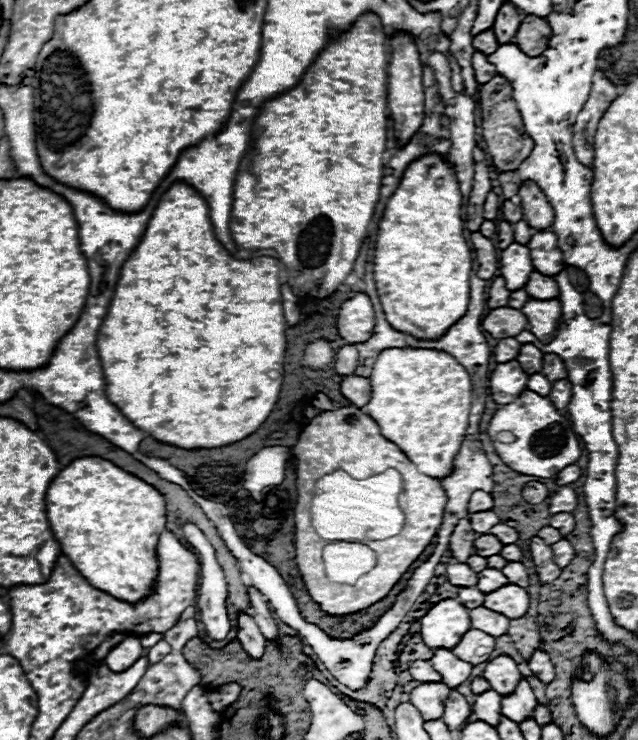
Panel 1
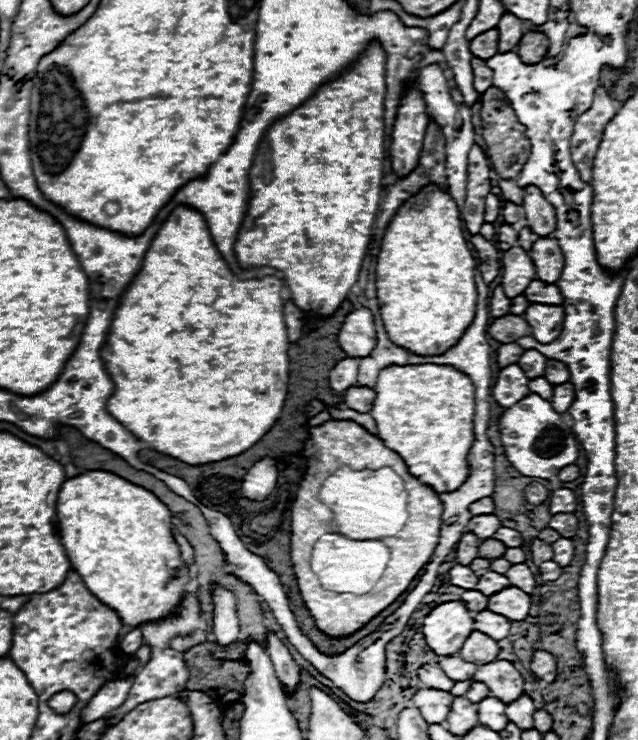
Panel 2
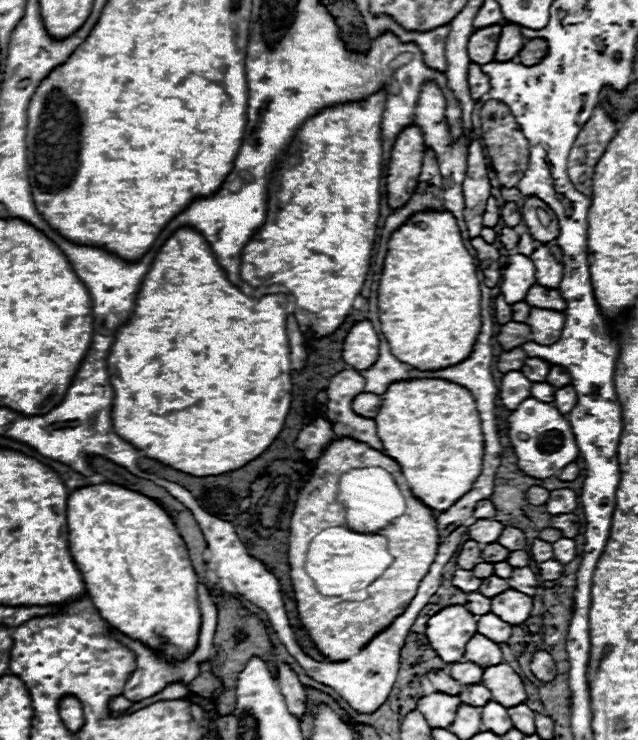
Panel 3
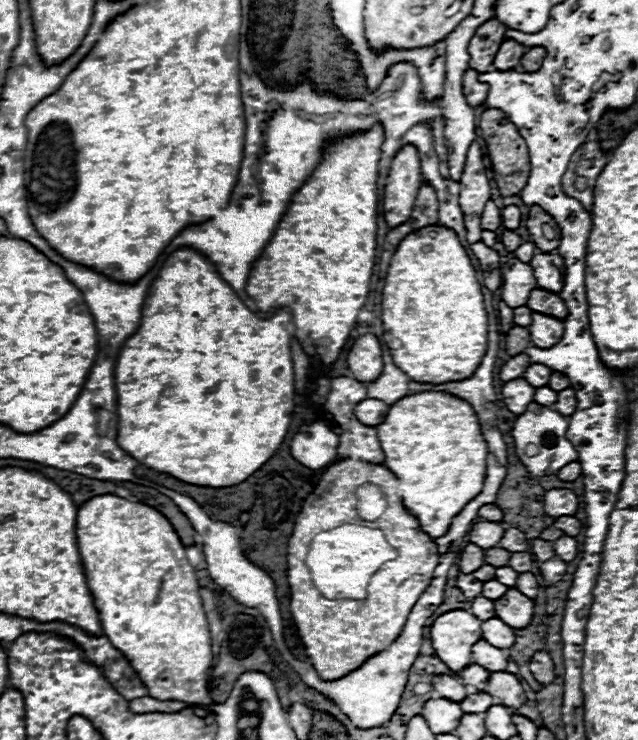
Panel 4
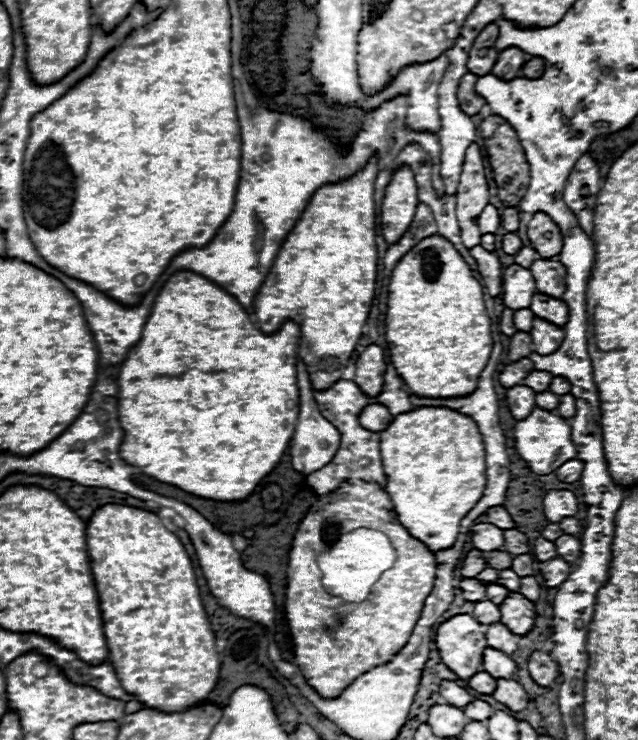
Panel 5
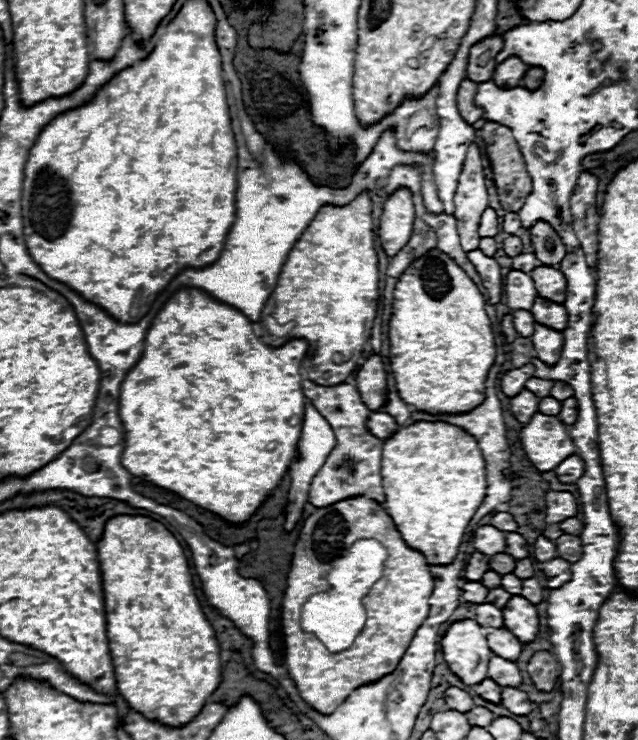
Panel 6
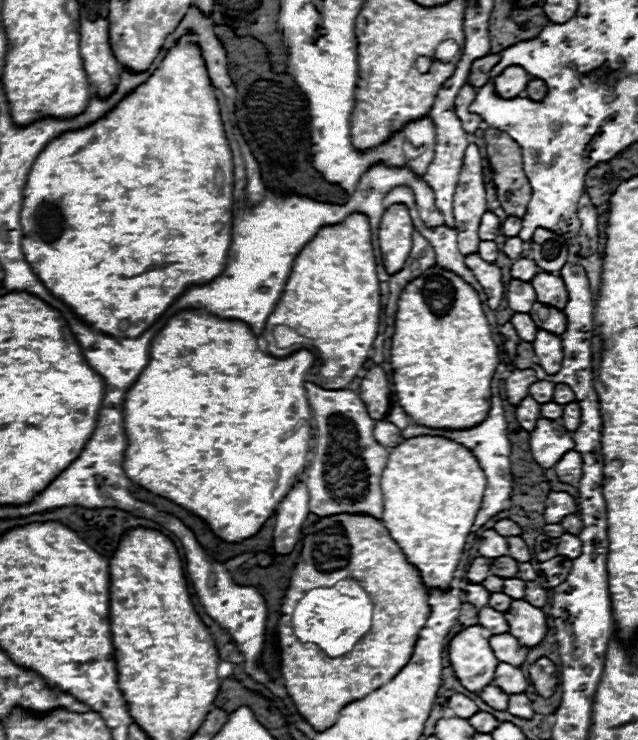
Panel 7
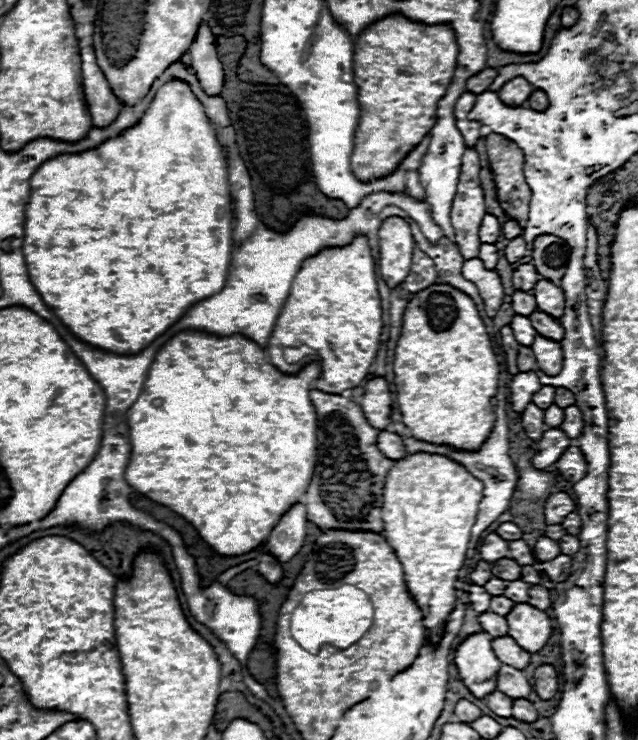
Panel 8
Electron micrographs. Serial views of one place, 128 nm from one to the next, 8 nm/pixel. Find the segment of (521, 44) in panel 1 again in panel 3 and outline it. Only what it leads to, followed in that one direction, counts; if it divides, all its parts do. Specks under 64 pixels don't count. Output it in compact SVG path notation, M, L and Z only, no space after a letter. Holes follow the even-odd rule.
M534 38L534 40L530 40L530 42L524 46L524 50L520 50L520 54L516 56L516 60L518 60L520 64L524 64L524 66L536 66L536 64L542 62L542 58L546 56L546 52L548 52L546 40Z

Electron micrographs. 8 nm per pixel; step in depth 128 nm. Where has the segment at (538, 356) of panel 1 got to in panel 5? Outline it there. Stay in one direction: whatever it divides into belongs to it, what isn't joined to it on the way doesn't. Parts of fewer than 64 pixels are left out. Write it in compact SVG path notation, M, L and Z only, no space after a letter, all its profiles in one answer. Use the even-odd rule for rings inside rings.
M532 372L532 374L528 374L528 378L524 378L524 386L528 386L528 388L532 388L534 392L544 392L544 390L548 390L550 388L550 382L552 382L552 374L548 374L548 372Z

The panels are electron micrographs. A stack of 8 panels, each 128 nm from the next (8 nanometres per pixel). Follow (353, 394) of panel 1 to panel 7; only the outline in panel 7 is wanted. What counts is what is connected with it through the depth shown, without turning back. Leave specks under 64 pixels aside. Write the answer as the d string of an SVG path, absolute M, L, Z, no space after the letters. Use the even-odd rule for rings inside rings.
M380 420L380 422L376 422L376 440L382 444L382 446L388 446L388 448L394 448L394 446L398 446L398 444L402 444L402 432L394 426L394 424L390 424L390 422L386 422L386 420Z

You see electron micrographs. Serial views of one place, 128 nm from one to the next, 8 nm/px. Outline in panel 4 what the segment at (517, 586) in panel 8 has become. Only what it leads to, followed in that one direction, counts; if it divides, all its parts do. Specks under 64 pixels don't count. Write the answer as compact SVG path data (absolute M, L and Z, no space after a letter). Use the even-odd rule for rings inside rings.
M502 566L502 568L496 568L496 580L506 584L508 588L514 588L516 580L518 580L518 572L512 570L510 566Z

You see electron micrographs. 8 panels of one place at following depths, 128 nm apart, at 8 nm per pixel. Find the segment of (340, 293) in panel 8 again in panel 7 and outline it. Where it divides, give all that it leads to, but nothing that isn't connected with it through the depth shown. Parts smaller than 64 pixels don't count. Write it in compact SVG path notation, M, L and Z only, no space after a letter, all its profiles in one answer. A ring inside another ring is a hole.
M352 214L340 226L322 228L296 256L284 294L268 318L266 332L270 334L276 326L288 326L312 340L312 346L322 358L314 368L314 374L318 376L312 376L312 382L326 390L340 390L356 378L368 360L368 352L378 334L378 314L380 286L368 218L364 218L364 214Z

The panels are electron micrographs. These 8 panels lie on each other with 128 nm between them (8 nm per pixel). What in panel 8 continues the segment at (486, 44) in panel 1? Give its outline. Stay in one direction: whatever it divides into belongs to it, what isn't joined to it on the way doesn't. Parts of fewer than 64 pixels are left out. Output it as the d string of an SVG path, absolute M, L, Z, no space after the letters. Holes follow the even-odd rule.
M486 68L486 70L482 70L480 74L476 74L476 76L472 76L470 80L468 80L468 92L472 92L472 94L482 94L482 92L486 92L488 90L488 86L492 84L492 80L498 76L498 70L494 70L494 68Z

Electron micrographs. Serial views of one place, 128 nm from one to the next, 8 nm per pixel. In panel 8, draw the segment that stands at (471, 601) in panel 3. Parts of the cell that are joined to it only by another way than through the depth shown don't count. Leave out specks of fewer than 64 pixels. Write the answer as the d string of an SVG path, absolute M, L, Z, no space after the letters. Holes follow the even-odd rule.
M484 612L480 614L480 624L482 624L482 630L490 636L490 638L502 638L508 634L508 624L506 624L506 618L500 618L498 614L494 612Z

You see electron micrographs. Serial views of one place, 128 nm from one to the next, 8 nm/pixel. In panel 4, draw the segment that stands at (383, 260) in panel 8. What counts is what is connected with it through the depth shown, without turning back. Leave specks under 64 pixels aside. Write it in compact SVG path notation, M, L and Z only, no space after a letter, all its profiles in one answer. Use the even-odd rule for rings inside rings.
M404 146L392 160L384 190L384 220L388 228L404 224L414 210L420 190L420 158L414 146Z

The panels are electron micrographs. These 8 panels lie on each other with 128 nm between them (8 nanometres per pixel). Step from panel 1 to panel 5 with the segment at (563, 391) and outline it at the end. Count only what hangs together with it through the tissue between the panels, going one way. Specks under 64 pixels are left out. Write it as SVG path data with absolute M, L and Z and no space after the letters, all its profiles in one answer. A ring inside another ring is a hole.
M564 394L560 396L560 404L556 408L556 414L562 416L562 418L572 418L576 414L576 400L572 398L572 394Z

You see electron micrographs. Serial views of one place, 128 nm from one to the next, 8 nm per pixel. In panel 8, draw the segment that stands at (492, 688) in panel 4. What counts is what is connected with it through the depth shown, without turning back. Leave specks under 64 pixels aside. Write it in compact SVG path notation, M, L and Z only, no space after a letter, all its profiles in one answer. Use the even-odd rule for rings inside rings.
M516 698L514 700L514 704L512 704L512 716L516 720L522 720L522 722L536 722L538 720L538 712L536 712L534 704L524 700L524 698Z

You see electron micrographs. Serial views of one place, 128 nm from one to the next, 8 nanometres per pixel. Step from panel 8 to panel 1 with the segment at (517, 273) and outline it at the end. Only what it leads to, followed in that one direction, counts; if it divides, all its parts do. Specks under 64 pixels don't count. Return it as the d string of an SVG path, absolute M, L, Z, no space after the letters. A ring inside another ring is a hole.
M520 220L520 222L516 222L514 224L514 242L520 242L520 244L528 244L530 242L530 238L536 234L538 230L532 230L532 226L528 226L524 220Z

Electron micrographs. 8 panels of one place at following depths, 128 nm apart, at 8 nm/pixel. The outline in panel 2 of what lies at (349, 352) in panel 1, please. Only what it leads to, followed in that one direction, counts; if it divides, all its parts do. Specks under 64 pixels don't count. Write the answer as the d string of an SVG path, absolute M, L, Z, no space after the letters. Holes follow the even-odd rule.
M344 358L336 364L336 368L330 372L330 388L334 394L344 396L344 392L350 386L358 384L358 360Z

